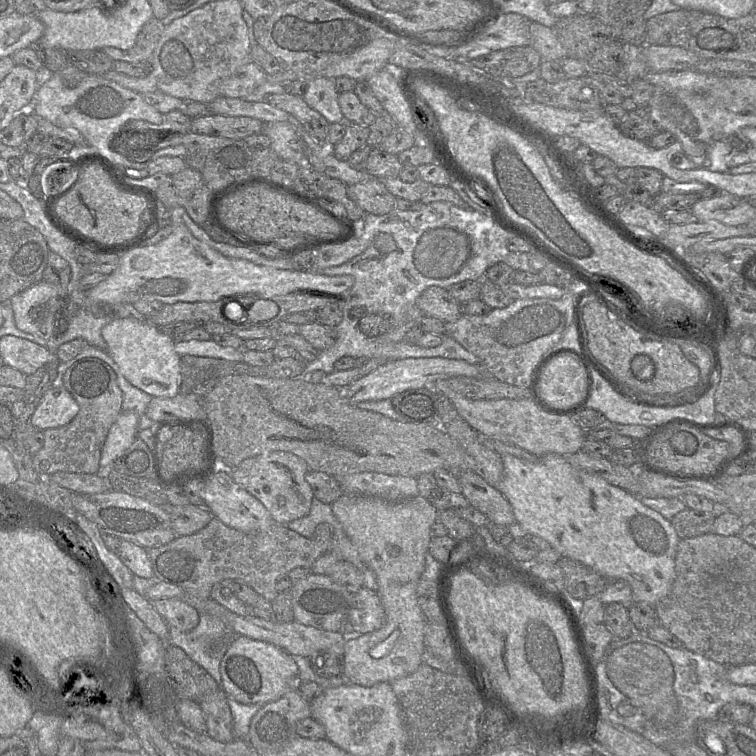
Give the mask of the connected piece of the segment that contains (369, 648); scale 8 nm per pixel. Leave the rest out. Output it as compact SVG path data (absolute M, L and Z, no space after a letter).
M344 493L331 504L332 511L344 532L357 550L361 560L376 574L378 596L385 609L384 625L373 632L346 641L343 654L343 676L347 684L370 687L380 682L390 682L414 673L422 664L427 620L419 607L417 584L425 570L425 557L432 538L431 527L438 520L439 511L421 495L398 502Z

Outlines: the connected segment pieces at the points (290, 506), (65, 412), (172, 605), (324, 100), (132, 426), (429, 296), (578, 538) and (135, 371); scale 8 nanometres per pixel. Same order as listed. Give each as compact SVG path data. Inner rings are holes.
M274 451L248 458L228 471L238 485L265 506L278 524L287 525L309 514L314 494L306 480L309 467L302 458L290 452Z
M60 381L43 396L31 417L32 426L44 432L72 421L79 412L79 405Z
M159 599L151 602L169 627L174 627L181 632L189 632L199 624L199 612L185 601Z
M327 77L309 79L303 96L308 106L319 112L329 124L345 122L339 107L339 94L336 91L334 80Z
M122 411L110 427L104 442L100 469L97 473L107 478L113 468L113 463L119 458L137 438L139 430L139 415L133 411Z
M430 286L416 299L417 307L423 315L440 319L444 323L453 322L462 315L462 305L448 292L448 289Z
M511 454L500 456L504 471L498 490L511 504L516 522L525 530L548 541L562 557L577 560L606 577L626 580L632 588L633 601L654 606L670 593L676 576L675 556L680 541L671 521L644 505L632 493L600 476L575 468L560 454L546 454L537 461Z
M110 317L101 334L106 343L106 352L130 384L153 398L171 398L181 392L180 356L174 349L174 341L159 327L135 318Z

